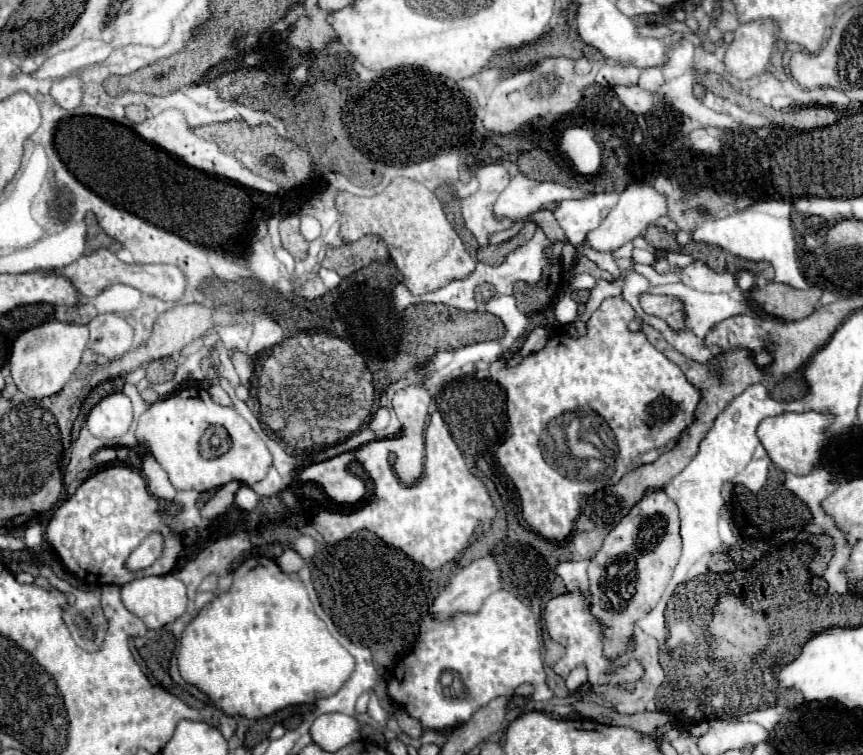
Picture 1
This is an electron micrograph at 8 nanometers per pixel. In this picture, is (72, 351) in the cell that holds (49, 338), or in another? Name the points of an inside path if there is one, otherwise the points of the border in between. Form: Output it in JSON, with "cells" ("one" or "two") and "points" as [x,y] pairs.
{"cells":"one","points":[[60,347]]}

